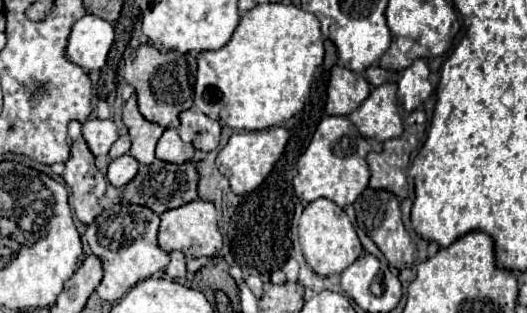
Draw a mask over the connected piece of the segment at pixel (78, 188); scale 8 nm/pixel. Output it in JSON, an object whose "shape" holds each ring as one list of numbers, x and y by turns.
{"shape":[[79,121,69,123,67,143,71,145,71,155,65,163,63,181,71,189,77,219,85,225,91,225,95,217,103,211,99,199,105,195,107,183,95,167,95,157,91,155,85,139,81,137]]}

